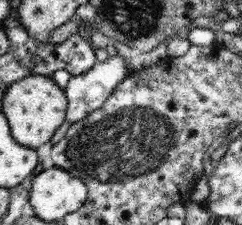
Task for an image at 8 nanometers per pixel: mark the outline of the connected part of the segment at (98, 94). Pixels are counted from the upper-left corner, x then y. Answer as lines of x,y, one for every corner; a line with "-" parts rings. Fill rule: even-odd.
118,53
109,56
107,61
97,61
82,75
72,75
64,88
68,99
65,120
71,126
80,123
81,119
87,118
92,111
104,105
110,93
128,75
126,61

